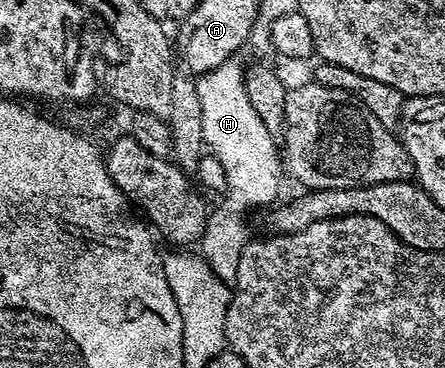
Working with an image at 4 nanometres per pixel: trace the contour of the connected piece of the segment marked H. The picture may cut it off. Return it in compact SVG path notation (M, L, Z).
M236 59L228 60L227 63L219 65L215 70L204 73L197 80L197 89L199 90L199 103L203 106L203 138L205 139L205 147L211 153L212 156L219 160L221 166L223 166L223 171L226 175L226 190L223 193L223 202L218 206L217 210L213 211L206 217L206 224L204 228L204 234L201 236L199 241L199 252L200 255L204 257L211 270L215 275L224 281L227 285L234 285L236 283L239 258L242 256L242 250L247 242L247 235L245 236L245 226L243 224L243 218L241 214L259 206L265 206L267 204L272 205L277 199L277 191L281 188L281 176L283 180L283 160L279 155L279 148L275 145L274 137L267 134L267 126L263 126L263 122L259 118L259 114L255 114L255 110L251 110L251 101L247 98L247 90L245 89L245 74L242 65L237 65L238 61Z

